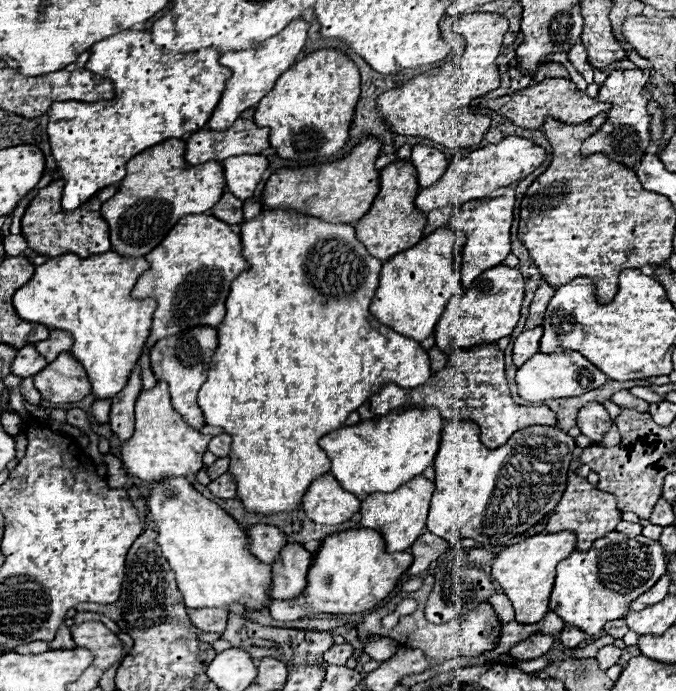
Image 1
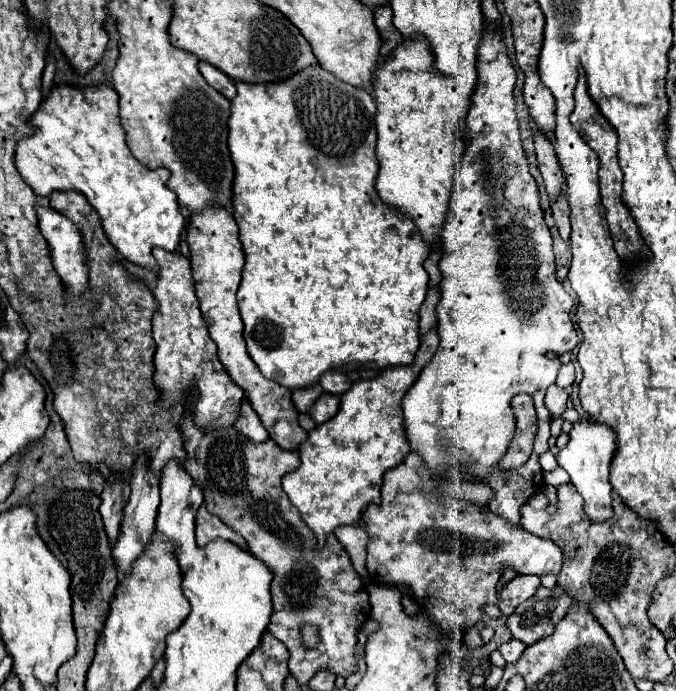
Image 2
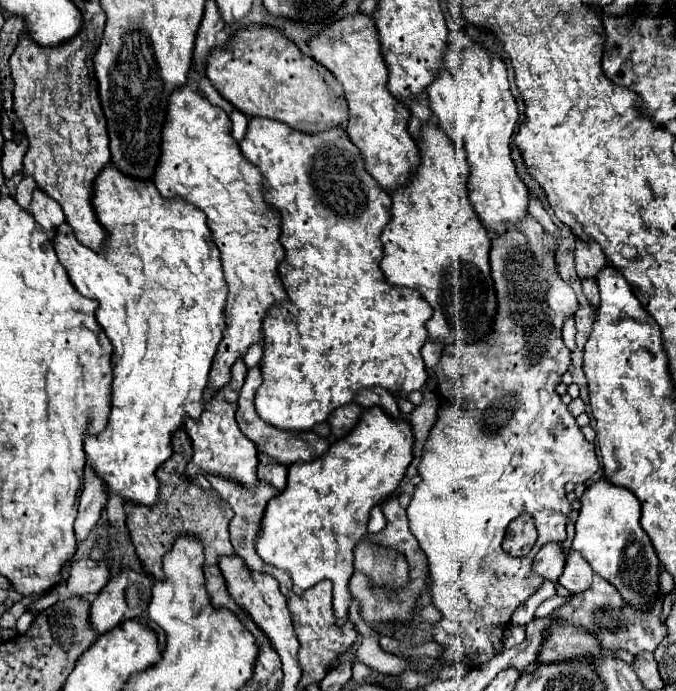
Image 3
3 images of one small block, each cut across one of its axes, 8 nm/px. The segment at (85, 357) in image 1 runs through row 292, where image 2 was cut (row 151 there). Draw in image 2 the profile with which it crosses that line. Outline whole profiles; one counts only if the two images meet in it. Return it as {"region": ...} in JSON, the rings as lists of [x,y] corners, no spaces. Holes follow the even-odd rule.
{"region":[[[68,84],[52,86],[50,92],[44,94],[38,110],[28,118],[28,126],[32,128],[32,134],[18,140],[16,146],[16,168],[22,180],[38,196],[48,196],[54,190],[82,192],[90,202],[90,206],[98,212],[110,244],[114,244],[114,248],[126,260],[158,272],[152,248],[160,246],[164,250],[174,252],[178,248],[180,232],[184,230],[186,222],[184,216],[180,214],[176,194],[166,186],[170,172],[166,168],[156,170],[146,168],[132,156],[130,148],[126,146],[126,132],[118,122],[118,94],[114,92],[114,88],[110,84],[84,86],[84,88]]]}

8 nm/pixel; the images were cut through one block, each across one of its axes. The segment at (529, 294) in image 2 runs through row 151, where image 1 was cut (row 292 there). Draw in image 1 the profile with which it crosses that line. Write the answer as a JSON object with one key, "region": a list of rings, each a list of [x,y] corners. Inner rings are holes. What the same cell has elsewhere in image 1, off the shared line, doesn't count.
{"region":[[[494,266],[480,274],[470,288],[456,294],[446,306],[440,322],[436,324],[434,338],[436,346],[452,354],[454,348],[480,346],[482,342],[498,342],[504,336],[510,336],[520,318],[520,306],[524,300],[524,278],[516,268]]]}

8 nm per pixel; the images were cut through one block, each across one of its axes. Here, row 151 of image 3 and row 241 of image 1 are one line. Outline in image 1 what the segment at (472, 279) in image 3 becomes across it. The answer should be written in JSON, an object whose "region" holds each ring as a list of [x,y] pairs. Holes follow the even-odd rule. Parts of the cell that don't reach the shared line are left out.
{"region":[[[444,226],[442,230],[422,238],[406,252],[400,252],[398,256],[384,262],[380,272],[380,286],[370,304],[370,314],[394,332],[418,342],[432,336],[450,298],[462,290],[460,276],[452,268],[454,246],[460,242],[462,234],[454,234],[448,226]]]}

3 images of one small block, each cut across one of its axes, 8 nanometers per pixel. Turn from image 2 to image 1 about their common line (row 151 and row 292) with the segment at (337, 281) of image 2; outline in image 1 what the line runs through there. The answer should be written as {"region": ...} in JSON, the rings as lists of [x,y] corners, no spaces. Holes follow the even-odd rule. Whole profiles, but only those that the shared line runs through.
{"region":[[[262,210],[262,214],[258,214],[258,218],[252,218],[250,222],[246,222],[242,226],[240,238],[242,238],[242,246],[244,246],[242,254],[244,254],[246,262],[250,264],[250,268],[246,272],[242,272],[230,286],[230,294],[226,300],[226,316],[224,316],[222,324],[218,326],[218,348],[216,348],[210,368],[208,368],[208,380],[204,382],[204,386],[198,392],[198,406],[204,412],[208,426],[220,426],[226,434],[232,436],[232,450],[228,454],[228,458],[230,458],[228,472],[236,480],[236,486],[238,486],[236,494],[242,500],[244,508],[248,512],[268,516],[268,514],[292,512],[292,510],[300,508],[308,486],[318,476],[324,476],[330,472],[330,460],[318,446],[318,440],[324,434],[338,430],[344,424],[344,420],[348,418],[348,414],[358,410],[370,396],[380,392],[380,388],[384,384],[396,384],[400,388],[418,388],[428,382],[432,372],[430,372],[428,354],[420,346],[420,342],[406,338],[406,336],[394,332],[392,328],[380,324],[368,312],[368,306],[378,288],[378,276],[380,276],[382,262],[372,258],[368,254],[368,250],[356,240],[352,226],[328,224],[328,222],[322,222],[320,218],[300,216],[300,214],[294,214],[288,210]]]}

